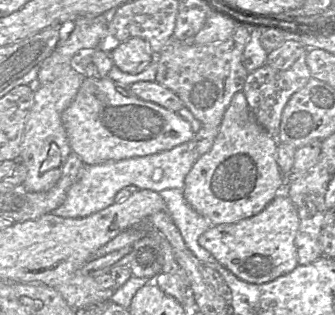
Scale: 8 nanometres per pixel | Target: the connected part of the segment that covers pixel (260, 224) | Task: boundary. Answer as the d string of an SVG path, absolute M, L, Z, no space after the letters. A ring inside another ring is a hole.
M280 193L256 215L233 224L211 225L198 243L239 279L262 284L298 266L295 237L299 223L297 206L286 193Z

